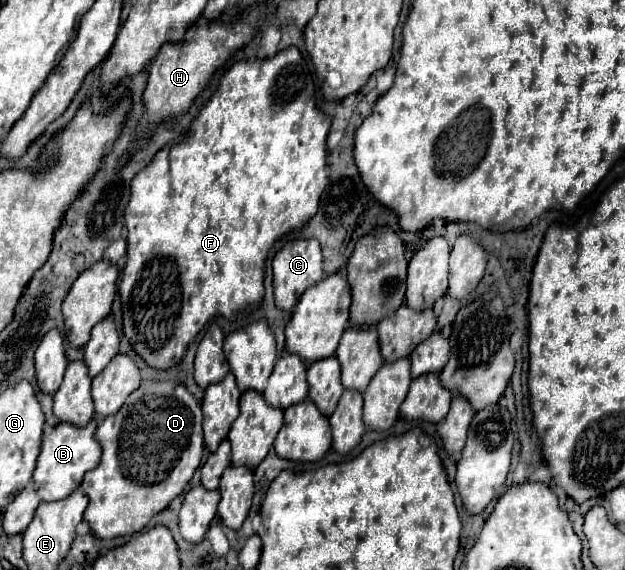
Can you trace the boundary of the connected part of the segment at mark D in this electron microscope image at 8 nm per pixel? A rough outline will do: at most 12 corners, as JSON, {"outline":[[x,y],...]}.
{"outline":[[146,380],[98,424],[84,520],[140,532],[204,450],[186,386]]}

